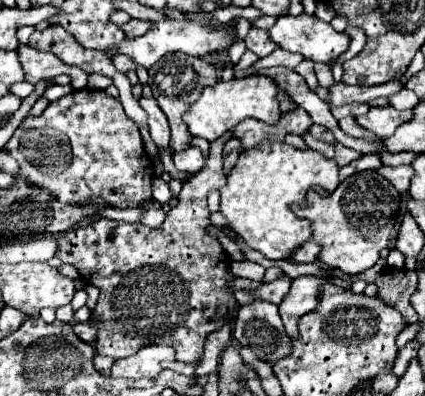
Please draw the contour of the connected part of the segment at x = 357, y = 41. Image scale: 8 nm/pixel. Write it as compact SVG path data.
M346 27L346 31L344 31L344 33L350 37L350 47L348 47L348 51L344 51L340 57L336 57L332 63L344 63L344 61L352 59L352 57L354 57L354 55L358 55L358 53L360 53L360 49L366 45L366 35L364 35L364 31L362 31L362 29Z

